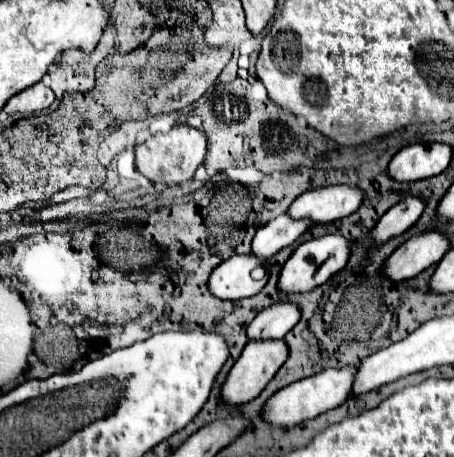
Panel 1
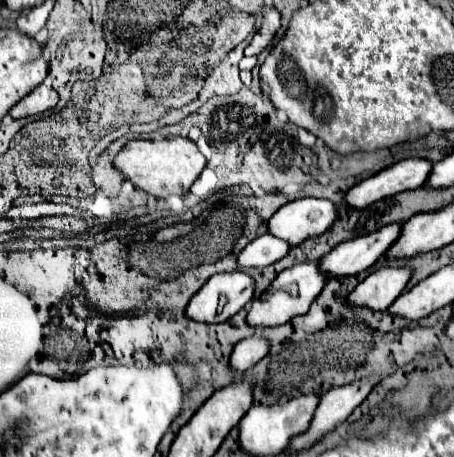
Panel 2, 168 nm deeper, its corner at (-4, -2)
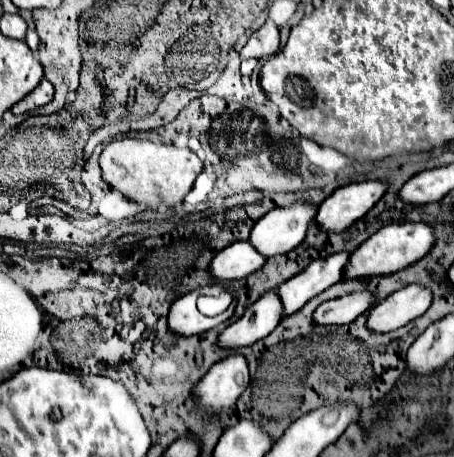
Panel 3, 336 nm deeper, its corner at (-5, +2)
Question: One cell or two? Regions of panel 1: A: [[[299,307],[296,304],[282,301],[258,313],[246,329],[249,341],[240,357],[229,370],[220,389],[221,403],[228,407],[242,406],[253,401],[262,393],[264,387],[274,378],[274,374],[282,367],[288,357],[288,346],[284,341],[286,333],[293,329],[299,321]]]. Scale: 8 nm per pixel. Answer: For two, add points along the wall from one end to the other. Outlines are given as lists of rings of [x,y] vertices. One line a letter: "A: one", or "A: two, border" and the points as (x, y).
A: two, border (283, 340), (267, 339), (249, 342)

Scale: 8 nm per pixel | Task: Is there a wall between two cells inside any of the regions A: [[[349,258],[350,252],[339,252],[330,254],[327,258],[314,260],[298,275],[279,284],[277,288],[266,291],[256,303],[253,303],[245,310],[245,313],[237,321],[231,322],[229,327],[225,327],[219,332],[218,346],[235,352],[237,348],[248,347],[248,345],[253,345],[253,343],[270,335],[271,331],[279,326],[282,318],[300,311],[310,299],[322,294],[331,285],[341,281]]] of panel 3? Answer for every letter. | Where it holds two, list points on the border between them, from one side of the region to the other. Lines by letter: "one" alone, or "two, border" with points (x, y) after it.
A: two, border (276, 288), (275, 291), (281, 304), (282, 317)

